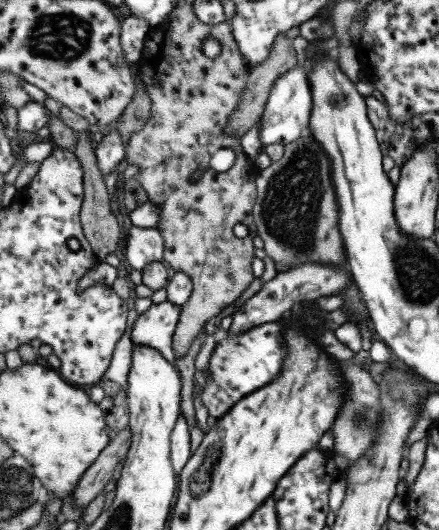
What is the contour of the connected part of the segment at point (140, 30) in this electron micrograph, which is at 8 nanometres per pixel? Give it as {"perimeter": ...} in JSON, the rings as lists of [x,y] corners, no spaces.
{"perimeter":[[[127,16],[122,21],[119,41],[125,61],[132,67],[142,57],[145,38],[151,28],[150,21],[137,16]]]}

